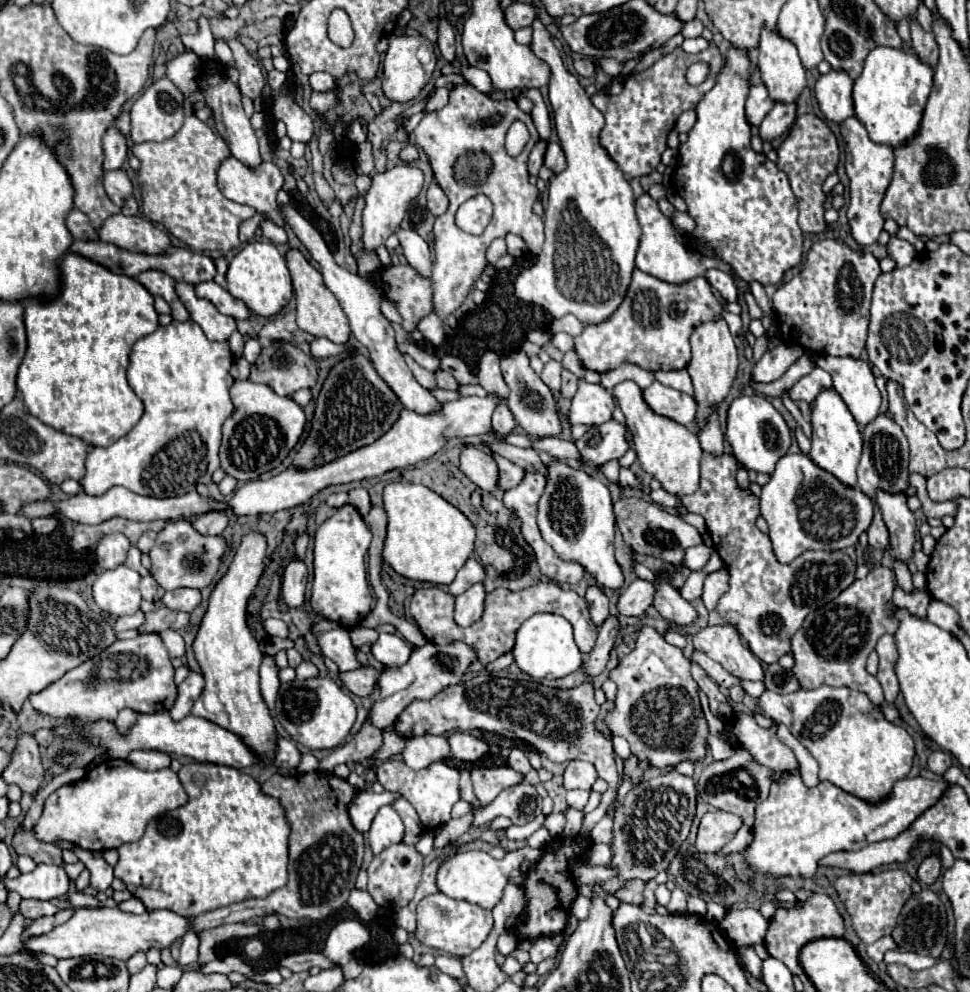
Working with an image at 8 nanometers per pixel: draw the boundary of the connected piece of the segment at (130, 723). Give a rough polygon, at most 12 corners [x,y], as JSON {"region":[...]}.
{"region":[[124,711],[116,717],[118,733],[128,735],[134,727],[136,711]]}

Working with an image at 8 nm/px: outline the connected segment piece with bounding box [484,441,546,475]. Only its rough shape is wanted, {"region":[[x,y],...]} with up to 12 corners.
{"region":[[502,441],[484,443],[524,471],[540,471],[546,465],[534,449],[520,449]]}

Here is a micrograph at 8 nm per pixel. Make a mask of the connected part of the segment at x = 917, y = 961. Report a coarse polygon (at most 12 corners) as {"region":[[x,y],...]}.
{"region":[[887,951],[886,964],[899,963],[921,971],[938,963],[938,958],[914,952]]}

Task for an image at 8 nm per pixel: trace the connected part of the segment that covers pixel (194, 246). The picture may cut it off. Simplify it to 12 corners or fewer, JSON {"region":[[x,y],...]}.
{"region":[[194,117],[138,143],[142,211],[192,251],[240,247],[254,217],[216,187],[230,153]]}

